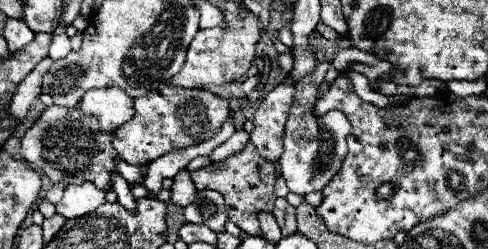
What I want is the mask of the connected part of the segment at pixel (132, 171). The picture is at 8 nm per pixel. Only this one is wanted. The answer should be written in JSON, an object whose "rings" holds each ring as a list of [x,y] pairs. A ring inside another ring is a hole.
{"rings":[[[114,158],[114,164],[116,164],[116,170],[128,180],[128,184],[134,184],[134,182],[142,182],[142,168],[144,166],[130,166],[128,162],[122,162],[122,158]]]}

